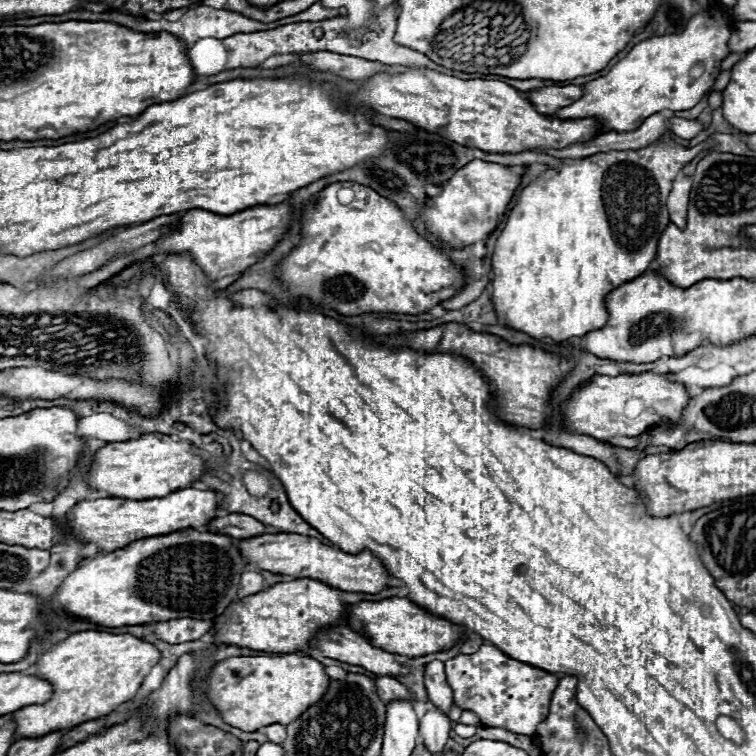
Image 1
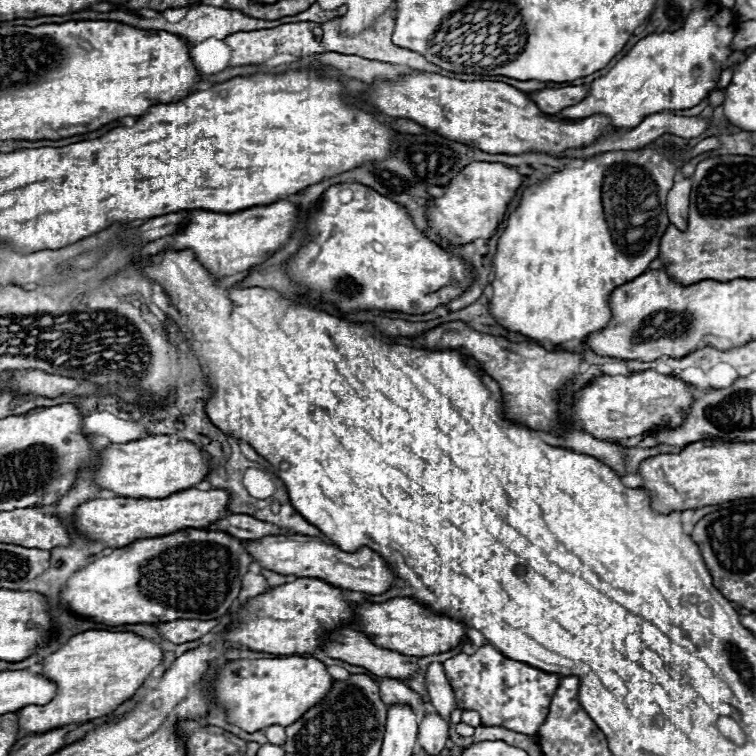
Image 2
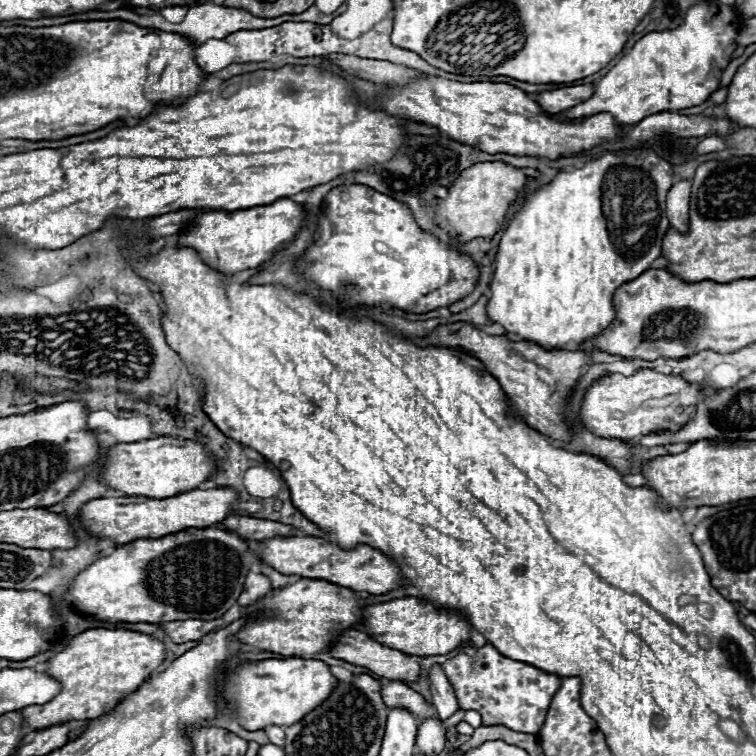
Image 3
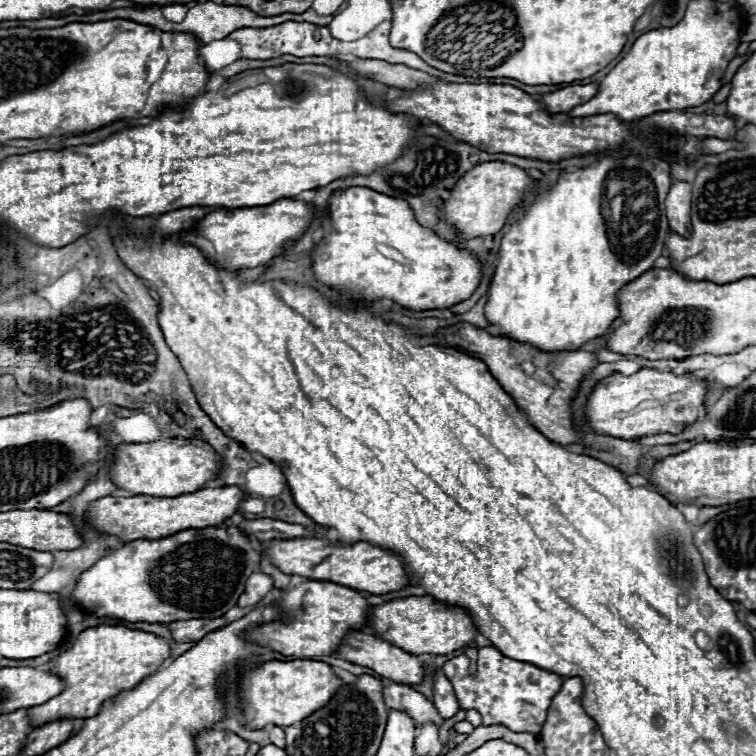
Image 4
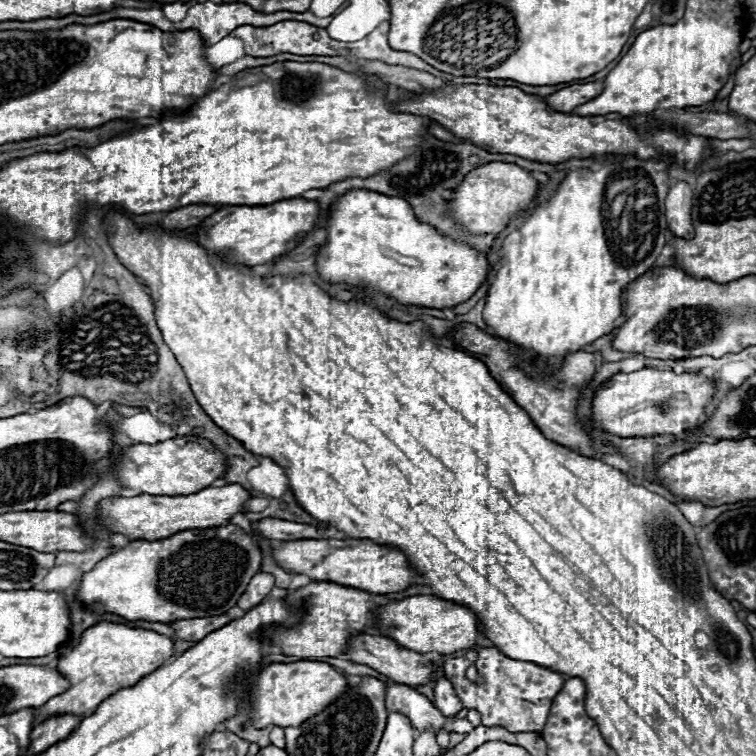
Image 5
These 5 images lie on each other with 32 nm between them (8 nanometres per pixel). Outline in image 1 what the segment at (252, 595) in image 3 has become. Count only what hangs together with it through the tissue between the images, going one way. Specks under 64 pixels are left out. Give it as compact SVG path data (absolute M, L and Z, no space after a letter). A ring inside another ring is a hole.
M242 572L240 576L240 586L238 586L238 598L246 598L250 594L256 594L264 590L264 578L258 572Z

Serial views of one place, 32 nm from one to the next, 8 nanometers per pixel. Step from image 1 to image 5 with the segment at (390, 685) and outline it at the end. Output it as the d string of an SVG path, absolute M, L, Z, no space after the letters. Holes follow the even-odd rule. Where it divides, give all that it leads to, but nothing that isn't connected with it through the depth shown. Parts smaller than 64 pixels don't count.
M392 684L386 688L386 708L390 712L400 712L408 716L412 726L420 732L426 728L434 728L436 732L446 728L448 732L458 734L468 734L474 730L474 726L466 718L458 720L454 716L442 716L440 710L424 694L406 684Z

